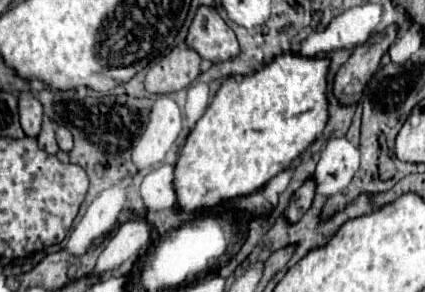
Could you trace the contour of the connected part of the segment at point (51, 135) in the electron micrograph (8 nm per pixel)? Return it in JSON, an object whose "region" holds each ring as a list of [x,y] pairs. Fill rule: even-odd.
{"region":[[[44,118],[42,122],[42,130],[38,134],[38,146],[42,146],[42,150],[56,154],[58,152],[58,144],[56,144],[56,132],[54,132],[54,122],[50,118]]]}

